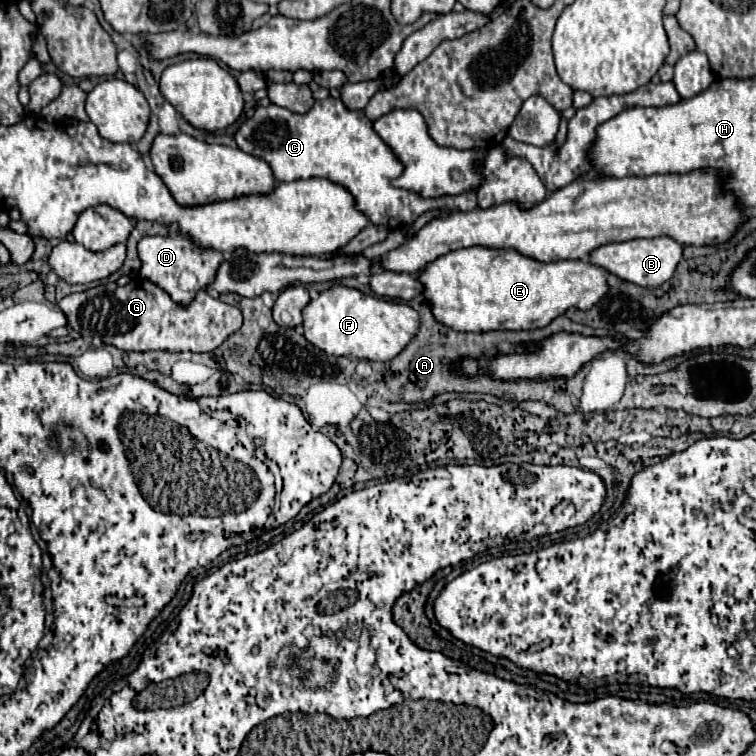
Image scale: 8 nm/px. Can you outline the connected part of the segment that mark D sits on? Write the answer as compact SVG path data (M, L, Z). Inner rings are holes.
M168 234L168 236L148 236L148 238L142 238L142 240L138 242L138 258L140 258L140 262L142 262L142 266L140 266L140 276L146 278L146 280L150 280L150 282L154 282L158 288L162 288L166 294L170 294L170 298L172 298L178 306L184 306L184 308L190 306L190 302L194 300L194 296L196 296L198 290L206 288L206 286L214 280L214 276L216 276L216 272L218 272L218 268L220 268L220 264L222 264L222 254L220 254L220 252L202 250L202 248L194 246L194 244L190 242L190 238L186 238L186 236L182 236L182 234ZM184 270L192 272L192 274L198 278L196 288L190 290L190 292L184 292L184 290L178 288L178 278L180 278L180 274L182 274Z

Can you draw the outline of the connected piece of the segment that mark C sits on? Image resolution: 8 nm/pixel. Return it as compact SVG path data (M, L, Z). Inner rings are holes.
M332 96L316 100L312 110L306 114L294 114L276 104L266 108L258 106L256 114L238 128L234 140L242 152L264 160L278 182L316 176L344 186L354 196L358 212L362 212L372 224L388 226L390 230L410 226L424 212L440 210L440 216L446 216L478 208L474 190L460 196L426 200L414 192L392 186L392 180L402 174L402 164L394 158L392 150L378 138L378 134L374 134L372 122L362 110L348 110Z

